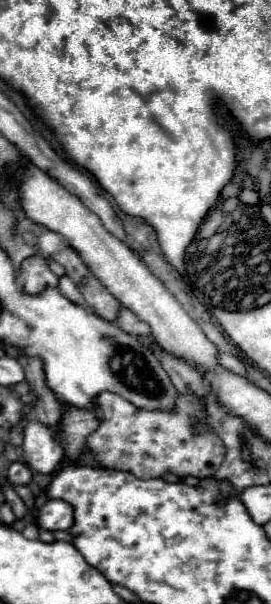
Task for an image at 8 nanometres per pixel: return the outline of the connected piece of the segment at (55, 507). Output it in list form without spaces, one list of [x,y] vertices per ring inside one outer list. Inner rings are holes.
[[[48,500],[38,510],[38,526],[44,530],[70,530],[74,524],[74,508],[64,500]]]

